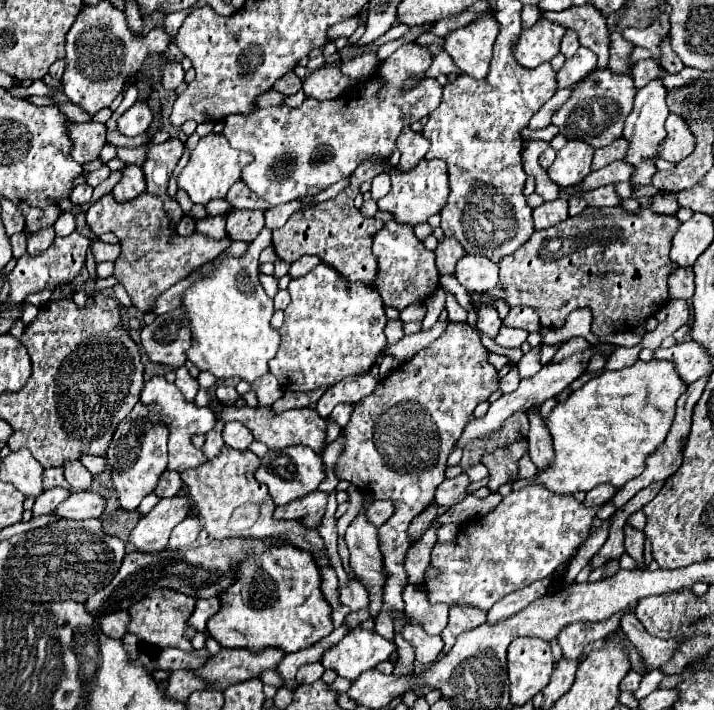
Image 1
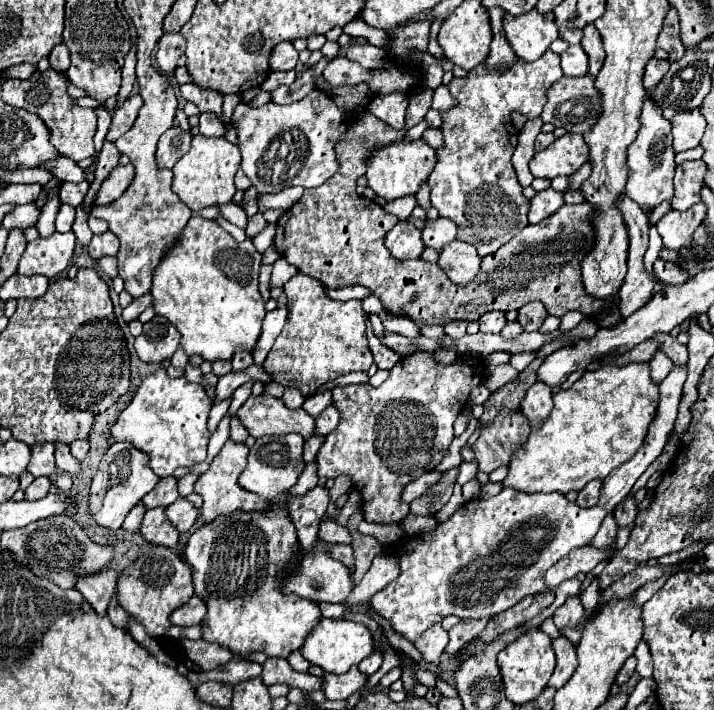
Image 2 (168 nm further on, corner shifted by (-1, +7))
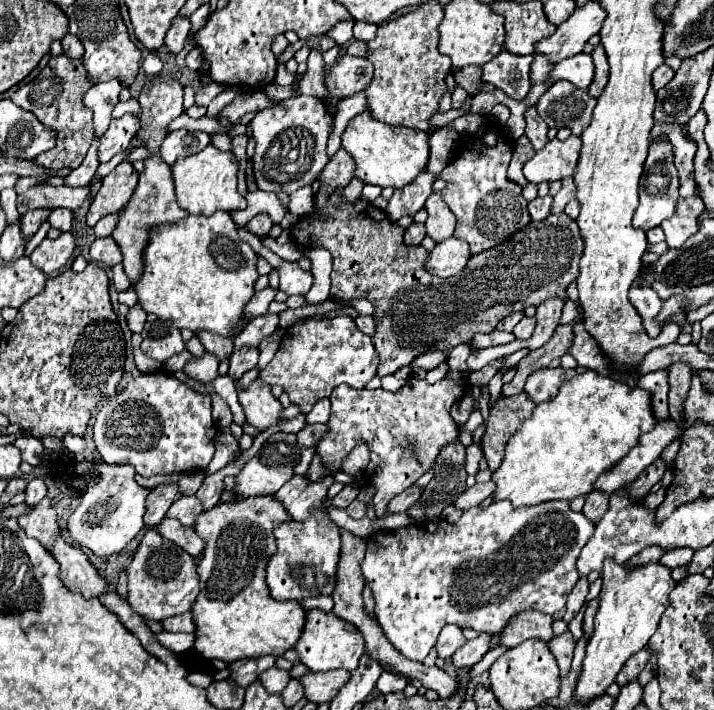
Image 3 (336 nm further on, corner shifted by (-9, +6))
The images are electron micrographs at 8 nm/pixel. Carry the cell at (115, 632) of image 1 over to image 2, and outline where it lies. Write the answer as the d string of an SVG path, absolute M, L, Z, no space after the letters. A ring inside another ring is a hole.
M101 569L93 575L83 575L75 583L75 589L101 617L107 615L107 605L109 599L115 595L115 587L117 587L117 573L113 569Z

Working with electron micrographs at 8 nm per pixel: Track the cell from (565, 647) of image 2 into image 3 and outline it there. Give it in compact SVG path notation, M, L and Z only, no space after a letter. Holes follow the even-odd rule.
M565 632L557 638L553 638L549 642L549 648L553 652L553 656L557 658L559 670L561 670L561 678L565 678L571 672L571 660L573 660L573 650L575 650L575 638L571 636L571 632Z

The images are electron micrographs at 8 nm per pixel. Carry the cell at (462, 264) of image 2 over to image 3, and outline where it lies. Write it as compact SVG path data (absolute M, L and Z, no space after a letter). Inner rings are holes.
M447 238L433 248L425 268L439 278L449 278L461 272L461 268L465 268L465 264L469 262L469 258L471 258L471 252L465 240Z

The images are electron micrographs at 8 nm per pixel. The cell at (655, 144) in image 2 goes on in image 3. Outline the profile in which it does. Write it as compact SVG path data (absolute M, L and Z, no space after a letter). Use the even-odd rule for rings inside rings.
M657 136L651 146L649 146L649 156L643 166L643 176L639 182L639 208L635 210L633 216L633 226L641 230L651 230L659 226L663 220L673 216L677 210L677 200L679 200L679 176L673 166L673 144L665 140L665 136Z

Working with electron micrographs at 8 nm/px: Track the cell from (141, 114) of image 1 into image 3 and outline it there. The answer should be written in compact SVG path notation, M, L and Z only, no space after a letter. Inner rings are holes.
M125 114L121 118L111 120L109 130L101 138L99 146L99 162L109 162L115 154L129 148L133 136L139 130L139 116L137 114Z

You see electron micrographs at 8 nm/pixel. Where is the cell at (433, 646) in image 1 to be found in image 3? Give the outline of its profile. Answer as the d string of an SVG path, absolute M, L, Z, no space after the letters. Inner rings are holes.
M449 624L449 626L445 626L443 630L441 630L441 634L439 634L439 640L437 640L437 654L439 654L439 658L449 658L457 648L461 648L463 644L465 644L467 640L463 638L463 634L461 634L461 628L459 626L453 626L453 624Z

